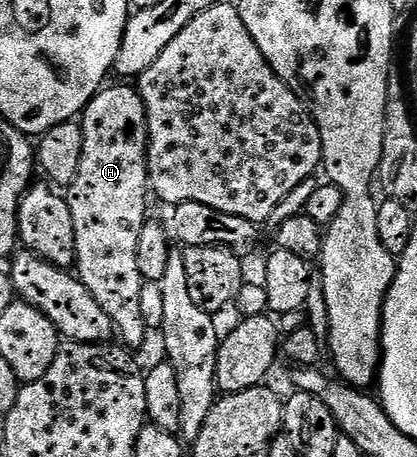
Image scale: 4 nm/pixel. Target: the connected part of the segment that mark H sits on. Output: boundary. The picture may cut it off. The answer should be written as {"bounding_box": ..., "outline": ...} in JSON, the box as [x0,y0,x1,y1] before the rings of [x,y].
{"bounding_box":[65,82,151,350],"outline":[[[118,82],[115,88],[111,86],[103,87],[101,92],[91,98],[86,104],[85,110],[80,113],[80,123],[82,133],[84,134],[84,154],[80,160],[80,170],[76,174],[76,182],[72,182],[72,186],[65,193],[68,206],[72,210],[72,226],[76,226],[76,275],[82,281],[84,286],[88,286],[88,294],[92,294],[92,298],[96,298],[96,302],[100,302],[100,310],[104,310],[104,314],[108,314],[108,318],[112,318],[116,329],[116,336],[127,349],[135,350],[146,340],[148,329],[144,322],[144,314],[140,314],[140,290],[144,283],[140,274],[140,266],[136,263],[136,245],[140,243],[140,230],[144,230],[148,213],[146,213],[146,196],[151,195],[150,175],[148,174],[148,166],[146,165],[146,146],[150,143],[150,132],[148,130],[148,122],[146,121],[146,107],[140,98],[137,87],[128,85],[126,82]]]}

